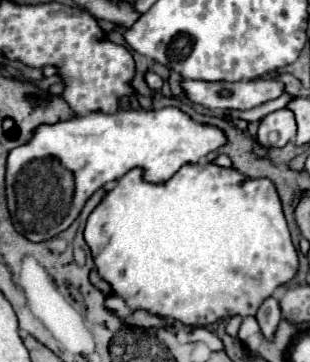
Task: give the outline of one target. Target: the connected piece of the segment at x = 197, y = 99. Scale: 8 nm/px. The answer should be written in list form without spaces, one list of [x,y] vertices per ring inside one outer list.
[[[183,79],[181,87],[191,103],[203,105],[211,111],[215,109],[247,111],[283,93],[283,85],[271,79],[253,79],[237,83],[227,83],[227,81],[209,83],[209,81]]]

